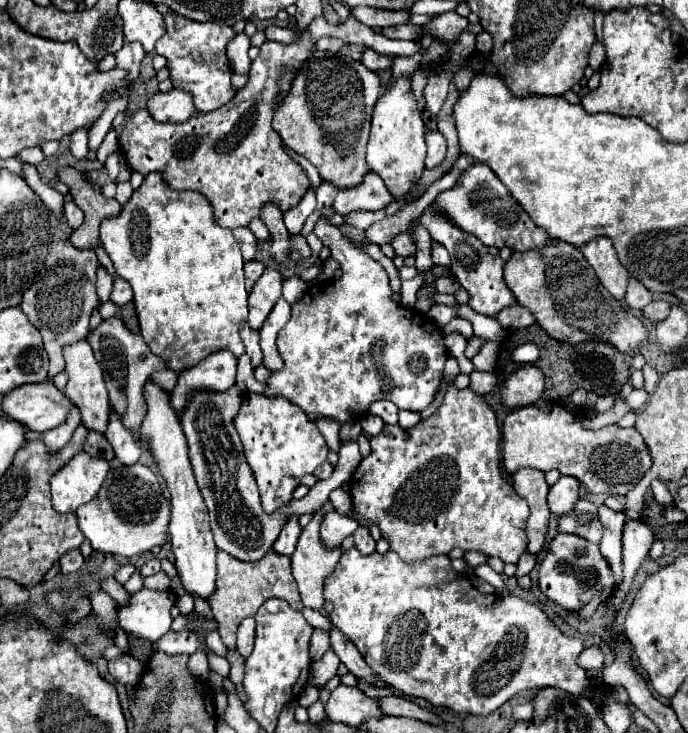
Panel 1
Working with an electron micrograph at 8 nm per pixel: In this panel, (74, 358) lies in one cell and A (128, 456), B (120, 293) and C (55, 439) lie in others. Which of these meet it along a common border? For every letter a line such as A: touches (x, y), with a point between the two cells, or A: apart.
A: touches (108, 420)
B: apart
C: touches (79, 413)

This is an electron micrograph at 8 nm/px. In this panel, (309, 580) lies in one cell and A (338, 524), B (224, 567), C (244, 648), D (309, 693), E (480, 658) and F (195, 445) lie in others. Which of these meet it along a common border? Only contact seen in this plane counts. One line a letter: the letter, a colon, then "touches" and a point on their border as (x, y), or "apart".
A: touches (320, 535)
B: touches (296, 584)
C: apart
D: apart
E: touches (328, 576)
F: touches (320, 507)

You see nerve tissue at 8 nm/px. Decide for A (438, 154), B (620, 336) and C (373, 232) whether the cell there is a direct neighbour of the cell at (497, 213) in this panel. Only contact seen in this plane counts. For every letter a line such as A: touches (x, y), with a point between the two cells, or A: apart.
A: apart
B: touches (533, 248)
C: touches (453, 184)

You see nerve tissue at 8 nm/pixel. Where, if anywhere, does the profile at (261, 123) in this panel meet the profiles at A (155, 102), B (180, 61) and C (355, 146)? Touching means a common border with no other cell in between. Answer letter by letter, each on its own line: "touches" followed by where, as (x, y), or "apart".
A: touches (168, 122)
B: touches (219, 106)
C: touches (285, 94)

